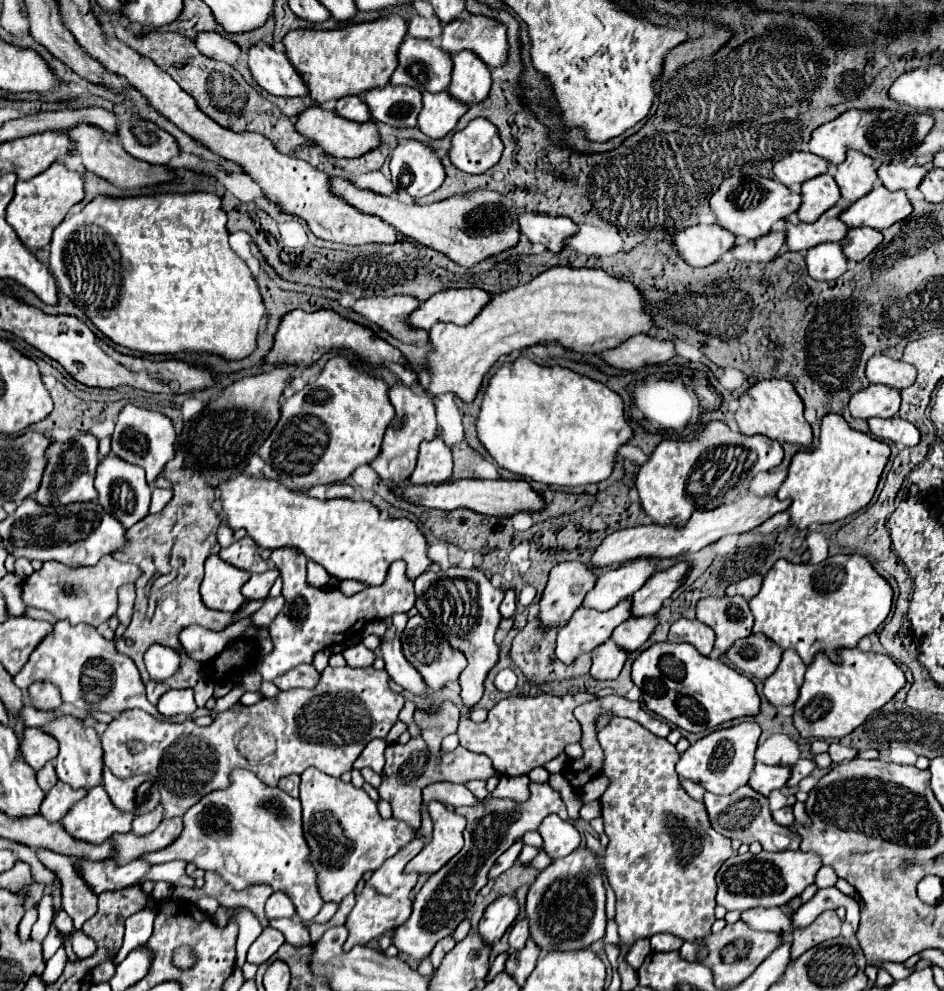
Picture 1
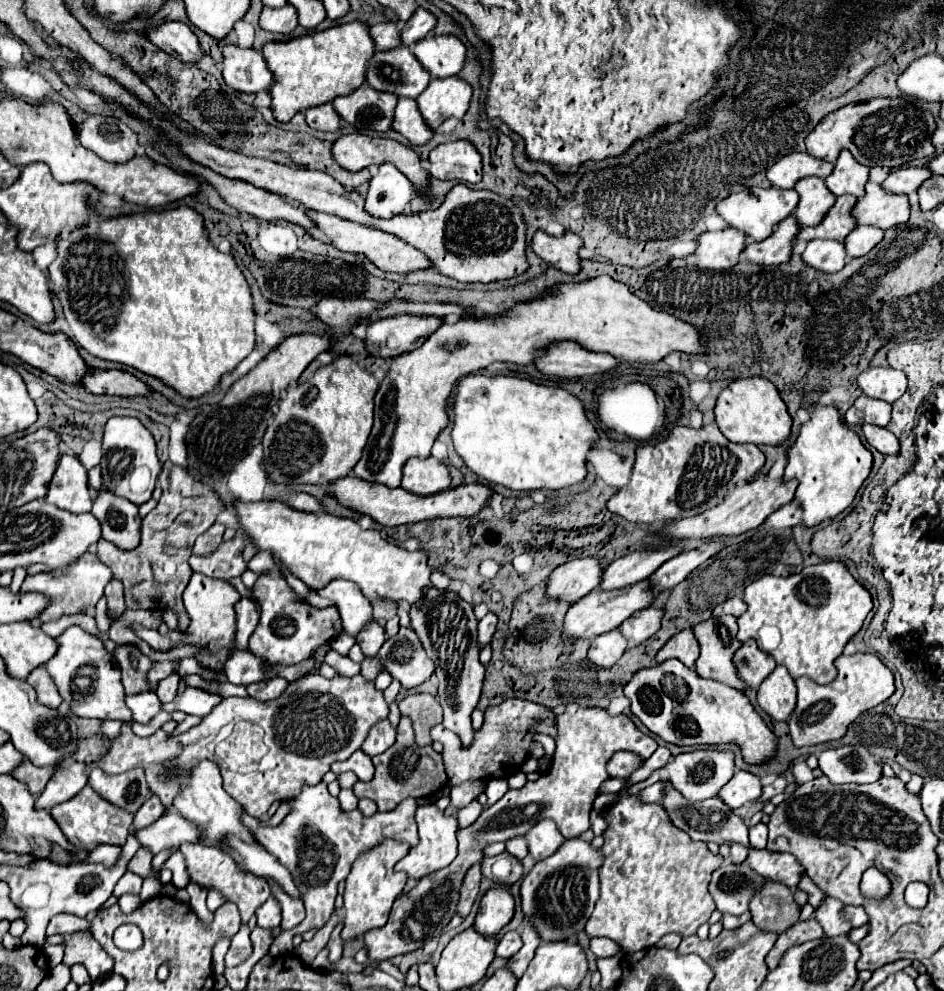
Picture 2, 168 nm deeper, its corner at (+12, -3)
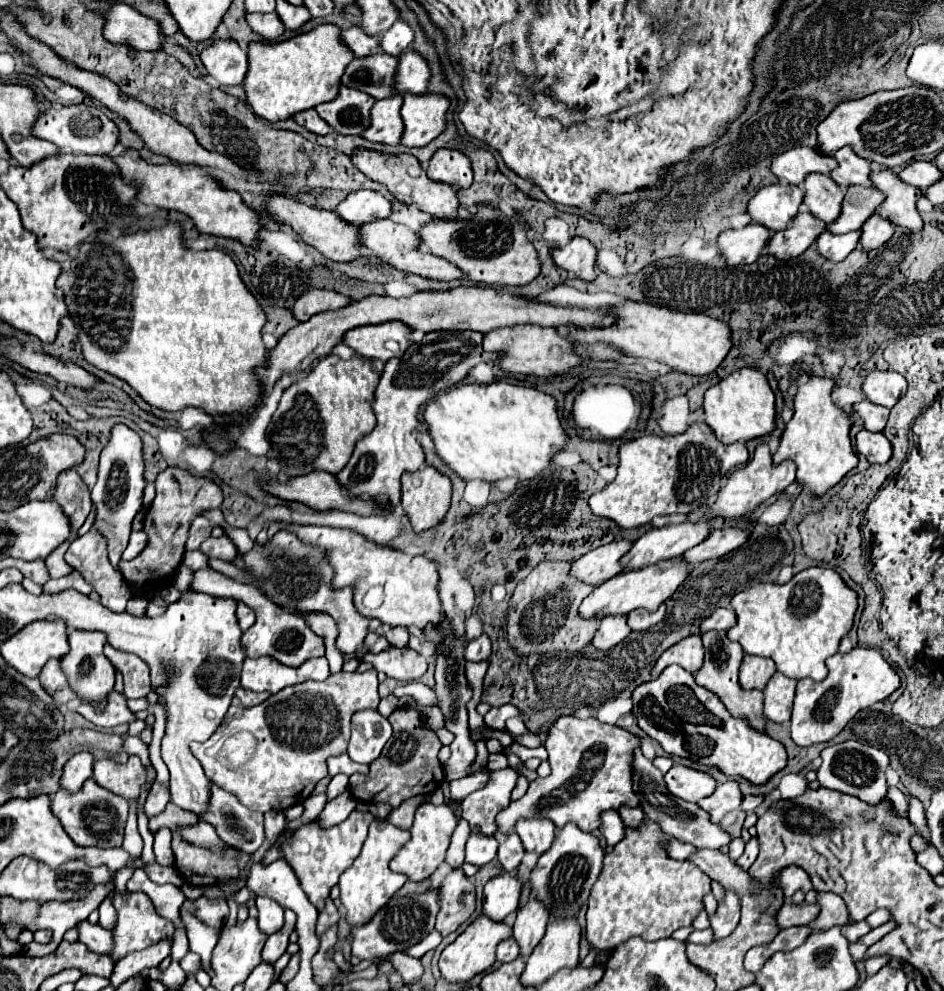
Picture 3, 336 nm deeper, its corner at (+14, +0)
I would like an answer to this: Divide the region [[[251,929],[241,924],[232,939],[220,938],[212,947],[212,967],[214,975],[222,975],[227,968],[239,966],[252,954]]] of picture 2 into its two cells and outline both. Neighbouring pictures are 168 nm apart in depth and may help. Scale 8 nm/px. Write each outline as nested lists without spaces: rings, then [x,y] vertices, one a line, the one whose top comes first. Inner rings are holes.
[[[241,924],[238,932],[231,939],[228,952],[224,956],[224,964],[227,968],[239,966],[252,954],[252,942],[250,941],[251,929],[246,924]]]
[[[227,937],[220,938],[212,947],[212,967],[214,975],[222,975],[226,966],[224,964],[224,956],[226,952],[230,949],[231,939]]]

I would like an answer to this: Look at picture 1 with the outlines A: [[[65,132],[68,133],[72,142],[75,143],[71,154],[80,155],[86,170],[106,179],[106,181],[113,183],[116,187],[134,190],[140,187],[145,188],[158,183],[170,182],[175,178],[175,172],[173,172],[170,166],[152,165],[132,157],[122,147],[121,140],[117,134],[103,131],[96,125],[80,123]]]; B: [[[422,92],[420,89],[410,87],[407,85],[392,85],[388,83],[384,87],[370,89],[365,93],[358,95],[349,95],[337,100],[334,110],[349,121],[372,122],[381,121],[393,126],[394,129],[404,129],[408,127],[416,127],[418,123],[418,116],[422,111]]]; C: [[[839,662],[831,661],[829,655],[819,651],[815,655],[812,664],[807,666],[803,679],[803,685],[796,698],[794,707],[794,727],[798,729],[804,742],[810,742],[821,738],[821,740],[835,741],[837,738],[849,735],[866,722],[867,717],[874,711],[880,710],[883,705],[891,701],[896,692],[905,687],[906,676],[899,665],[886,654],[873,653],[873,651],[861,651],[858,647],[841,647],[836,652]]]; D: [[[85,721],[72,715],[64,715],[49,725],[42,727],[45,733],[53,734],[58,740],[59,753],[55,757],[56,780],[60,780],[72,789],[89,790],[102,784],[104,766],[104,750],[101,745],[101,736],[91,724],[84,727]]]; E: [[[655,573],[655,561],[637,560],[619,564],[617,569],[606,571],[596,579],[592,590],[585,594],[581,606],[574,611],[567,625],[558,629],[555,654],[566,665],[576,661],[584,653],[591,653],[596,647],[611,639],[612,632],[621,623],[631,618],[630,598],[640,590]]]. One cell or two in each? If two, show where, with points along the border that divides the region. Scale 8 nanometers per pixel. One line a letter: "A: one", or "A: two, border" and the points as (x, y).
A: one
B: two, border (361, 96), (360, 98), (367, 105), (373, 119)
C: one
D: one
E: two, border (629, 598), (620, 600), (608, 610), (603, 611), (580, 606)

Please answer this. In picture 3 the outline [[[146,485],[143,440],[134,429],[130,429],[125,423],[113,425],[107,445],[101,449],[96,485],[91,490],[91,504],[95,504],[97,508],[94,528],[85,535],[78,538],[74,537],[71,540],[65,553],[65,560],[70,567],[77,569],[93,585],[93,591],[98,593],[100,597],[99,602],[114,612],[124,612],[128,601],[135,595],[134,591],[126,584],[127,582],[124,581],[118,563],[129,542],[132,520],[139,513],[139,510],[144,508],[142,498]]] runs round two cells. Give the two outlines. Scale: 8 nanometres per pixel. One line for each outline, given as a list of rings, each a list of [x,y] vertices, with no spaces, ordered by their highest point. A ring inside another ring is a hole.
[[[125,423],[113,425],[107,445],[101,449],[96,485],[91,490],[91,504],[97,508],[94,528],[107,540],[107,558],[119,569],[122,552],[129,542],[132,520],[143,506],[145,479],[145,451],[140,435]]]
[[[95,528],[90,529],[85,535],[78,538],[74,537],[71,540],[65,553],[65,560],[70,567],[77,569],[93,585],[93,591],[98,593],[99,602],[104,607],[114,612],[124,612],[128,601],[135,593],[124,581],[122,572],[111,565],[109,558],[107,558],[107,540]]]

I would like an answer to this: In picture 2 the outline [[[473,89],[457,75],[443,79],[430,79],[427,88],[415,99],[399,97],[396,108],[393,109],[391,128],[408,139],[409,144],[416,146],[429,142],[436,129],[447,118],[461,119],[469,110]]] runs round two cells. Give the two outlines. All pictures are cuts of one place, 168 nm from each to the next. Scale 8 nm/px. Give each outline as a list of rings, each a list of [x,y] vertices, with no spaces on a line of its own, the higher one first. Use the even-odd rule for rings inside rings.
[[[457,75],[430,79],[427,88],[415,98],[425,127],[436,131],[447,118],[461,119],[469,110],[473,89]]]
[[[399,97],[396,108],[393,109],[392,130],[399,132],[408,139],[409,144],[416,146],[429,142],[435,131],[425,127],[420,111],[417,111],[415,99]]]

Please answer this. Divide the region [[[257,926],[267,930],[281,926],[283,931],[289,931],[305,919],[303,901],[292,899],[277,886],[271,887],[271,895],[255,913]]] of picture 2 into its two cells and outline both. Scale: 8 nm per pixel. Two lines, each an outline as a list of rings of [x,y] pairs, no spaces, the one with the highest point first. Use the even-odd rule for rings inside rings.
[[[277,886],[271,887],[271,895],[276,897],[281,907],[282,922],[280,926],[283,931],[289,931],[298,926],[305,919],[305,907],[303,901],[292,899]]]
[[[270,895],[268,900],[260,906],[255,913],[257,926],[267,930],[278,928],[282,922],[281,907],[274,895]]]

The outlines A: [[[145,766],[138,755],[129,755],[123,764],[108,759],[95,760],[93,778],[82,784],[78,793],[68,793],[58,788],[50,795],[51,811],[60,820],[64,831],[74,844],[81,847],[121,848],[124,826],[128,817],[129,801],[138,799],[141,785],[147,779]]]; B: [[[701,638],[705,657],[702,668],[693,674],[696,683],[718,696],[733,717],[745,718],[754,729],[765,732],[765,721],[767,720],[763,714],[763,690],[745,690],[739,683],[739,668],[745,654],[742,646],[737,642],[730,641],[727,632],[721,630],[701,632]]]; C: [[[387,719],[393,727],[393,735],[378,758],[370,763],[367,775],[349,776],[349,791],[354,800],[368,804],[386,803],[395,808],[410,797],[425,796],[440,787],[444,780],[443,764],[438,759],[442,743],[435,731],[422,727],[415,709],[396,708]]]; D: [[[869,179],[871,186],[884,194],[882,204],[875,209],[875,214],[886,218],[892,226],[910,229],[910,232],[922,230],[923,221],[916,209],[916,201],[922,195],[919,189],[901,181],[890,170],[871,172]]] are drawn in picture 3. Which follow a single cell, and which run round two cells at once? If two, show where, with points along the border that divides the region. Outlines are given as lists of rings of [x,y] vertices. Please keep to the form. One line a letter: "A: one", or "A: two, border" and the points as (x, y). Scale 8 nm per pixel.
A: two, border (92, 778), (101, 786), (128, 801)
B: one
C: one
D: one

